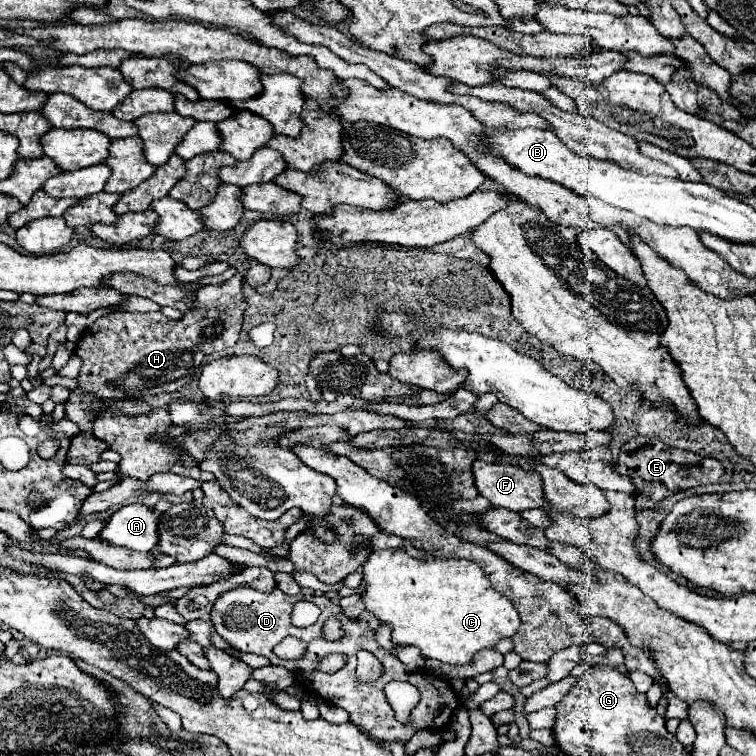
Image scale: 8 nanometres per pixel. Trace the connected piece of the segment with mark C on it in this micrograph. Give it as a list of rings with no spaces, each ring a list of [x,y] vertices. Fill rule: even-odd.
[[[375,551],[363,563],[363,581],[359,585],[361,599],[381,623],[391,627],[391,641],[401,647],[417,647],[423,657],[437,659],[449,665],[467,665],[475,653],[493,647],[499,639],[511,637],[519,623],[519,613],[513,603],[497,593],[477,563],[465,559],[415,559],[405,551]]]

